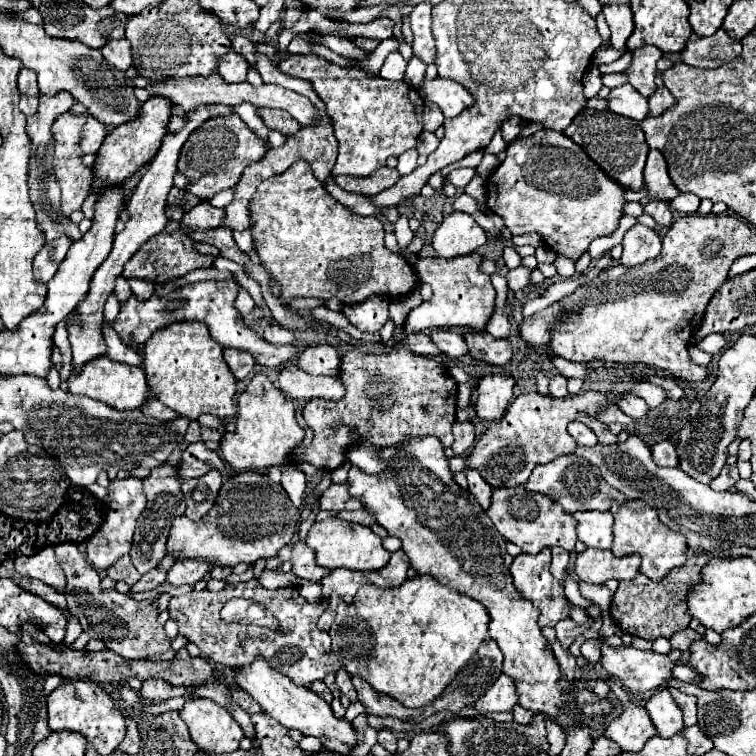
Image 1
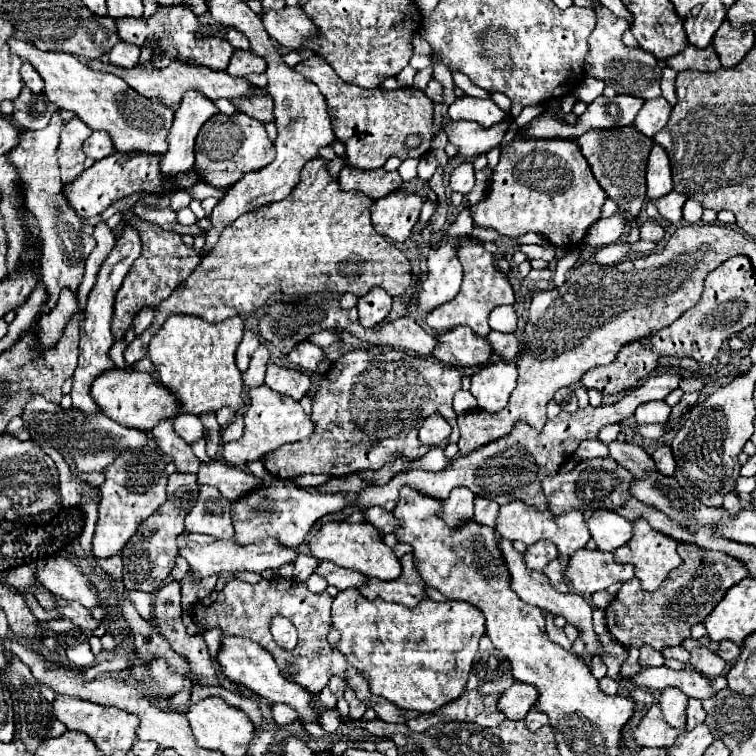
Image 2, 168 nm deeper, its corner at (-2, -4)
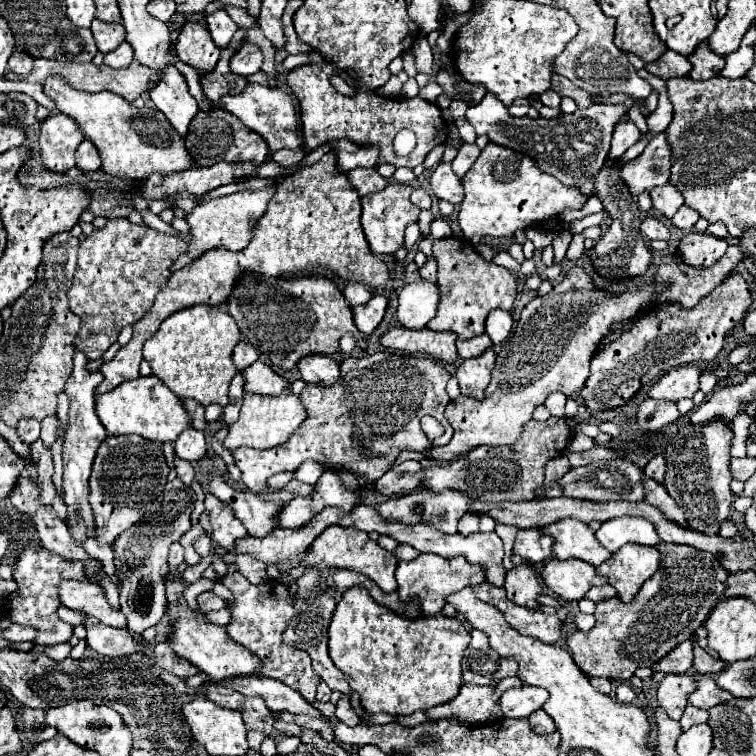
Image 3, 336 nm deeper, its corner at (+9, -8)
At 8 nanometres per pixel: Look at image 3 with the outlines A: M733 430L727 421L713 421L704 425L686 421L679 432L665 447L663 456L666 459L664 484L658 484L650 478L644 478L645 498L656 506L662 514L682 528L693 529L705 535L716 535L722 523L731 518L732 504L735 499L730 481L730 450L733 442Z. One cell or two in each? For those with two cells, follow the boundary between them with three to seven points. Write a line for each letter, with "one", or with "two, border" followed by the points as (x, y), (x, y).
A: two, border (663, 484), (667, 493), (683, 512), (687, 524), (691, 528)

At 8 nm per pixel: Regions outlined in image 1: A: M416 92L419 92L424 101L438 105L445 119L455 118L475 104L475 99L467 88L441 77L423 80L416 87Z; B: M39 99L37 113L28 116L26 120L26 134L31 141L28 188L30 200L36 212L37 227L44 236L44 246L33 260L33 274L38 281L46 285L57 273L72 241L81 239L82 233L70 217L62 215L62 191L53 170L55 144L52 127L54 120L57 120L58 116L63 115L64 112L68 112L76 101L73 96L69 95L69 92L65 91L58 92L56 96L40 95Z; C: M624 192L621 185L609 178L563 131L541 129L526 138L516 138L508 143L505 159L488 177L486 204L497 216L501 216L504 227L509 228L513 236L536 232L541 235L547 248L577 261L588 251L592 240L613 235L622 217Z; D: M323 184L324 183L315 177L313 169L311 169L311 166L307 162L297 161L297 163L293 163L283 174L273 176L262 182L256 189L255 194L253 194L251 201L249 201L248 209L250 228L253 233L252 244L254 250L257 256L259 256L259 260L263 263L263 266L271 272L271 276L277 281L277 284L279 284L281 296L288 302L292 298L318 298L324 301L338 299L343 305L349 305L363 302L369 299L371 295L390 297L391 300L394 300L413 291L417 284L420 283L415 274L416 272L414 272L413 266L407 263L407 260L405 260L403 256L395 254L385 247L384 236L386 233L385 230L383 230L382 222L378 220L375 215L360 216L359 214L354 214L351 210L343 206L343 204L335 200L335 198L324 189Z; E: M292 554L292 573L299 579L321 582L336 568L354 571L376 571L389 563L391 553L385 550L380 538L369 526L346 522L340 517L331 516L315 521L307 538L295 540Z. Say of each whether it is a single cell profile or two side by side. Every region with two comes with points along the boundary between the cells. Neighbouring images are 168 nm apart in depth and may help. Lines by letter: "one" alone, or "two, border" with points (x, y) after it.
A: one
B: two, border (71, 241), (66, 236), (61, 236), (44, 243)
C: one
D: one
E: two, border (304, 541), (314, 552), (316, 561), (321, 566), (327, 567), (330, 570)

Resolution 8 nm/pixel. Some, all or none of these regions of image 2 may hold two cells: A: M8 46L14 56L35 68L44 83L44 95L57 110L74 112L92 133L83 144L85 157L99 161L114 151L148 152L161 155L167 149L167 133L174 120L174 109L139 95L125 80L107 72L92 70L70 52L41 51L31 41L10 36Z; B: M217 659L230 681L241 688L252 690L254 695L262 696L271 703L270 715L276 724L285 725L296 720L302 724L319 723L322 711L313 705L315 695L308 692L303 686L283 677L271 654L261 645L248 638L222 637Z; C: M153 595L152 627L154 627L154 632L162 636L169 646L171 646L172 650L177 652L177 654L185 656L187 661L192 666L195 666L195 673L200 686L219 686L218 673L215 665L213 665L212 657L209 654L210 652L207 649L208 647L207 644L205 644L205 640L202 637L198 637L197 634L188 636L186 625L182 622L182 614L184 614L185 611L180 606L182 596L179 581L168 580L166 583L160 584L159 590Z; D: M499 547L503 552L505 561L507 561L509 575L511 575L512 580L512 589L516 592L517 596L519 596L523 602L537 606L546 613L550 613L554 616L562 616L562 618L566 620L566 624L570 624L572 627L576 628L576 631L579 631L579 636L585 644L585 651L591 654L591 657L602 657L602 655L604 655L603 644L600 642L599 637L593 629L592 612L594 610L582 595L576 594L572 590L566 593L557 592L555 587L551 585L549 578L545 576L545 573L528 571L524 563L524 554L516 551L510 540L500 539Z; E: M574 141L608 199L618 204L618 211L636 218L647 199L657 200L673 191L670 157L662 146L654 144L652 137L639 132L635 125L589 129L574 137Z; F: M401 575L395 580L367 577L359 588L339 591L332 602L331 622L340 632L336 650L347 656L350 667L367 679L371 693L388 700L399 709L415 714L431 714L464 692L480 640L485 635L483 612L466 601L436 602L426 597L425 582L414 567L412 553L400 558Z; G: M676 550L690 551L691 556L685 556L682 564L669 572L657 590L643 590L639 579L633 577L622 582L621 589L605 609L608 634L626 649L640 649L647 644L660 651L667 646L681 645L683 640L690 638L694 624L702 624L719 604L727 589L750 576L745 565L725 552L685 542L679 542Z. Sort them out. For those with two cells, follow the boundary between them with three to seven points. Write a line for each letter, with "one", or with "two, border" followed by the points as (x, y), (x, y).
A: two, border (92, 131), (104, 129), (110, 136), (114, 150)
B: two, border (271, 704), (273, 702), (285, 703), (295, 713), (297, 719)
C: one
D: one
E: two, border (654, 144), (650, 149), (645, 165), (645, 196), (647, 198)
F: two, border (358, 589), (369, 599), (381, 598), (409, 607), (425, 597)
G: one

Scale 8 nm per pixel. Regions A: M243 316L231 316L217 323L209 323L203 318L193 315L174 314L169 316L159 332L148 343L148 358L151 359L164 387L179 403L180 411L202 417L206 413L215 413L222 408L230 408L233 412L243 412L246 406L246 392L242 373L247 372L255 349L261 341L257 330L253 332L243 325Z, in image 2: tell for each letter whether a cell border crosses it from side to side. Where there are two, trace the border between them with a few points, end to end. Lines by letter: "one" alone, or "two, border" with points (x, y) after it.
A: two, border (246, 327), (236, 345), (234, 353), (235, 365), (241, 373)

